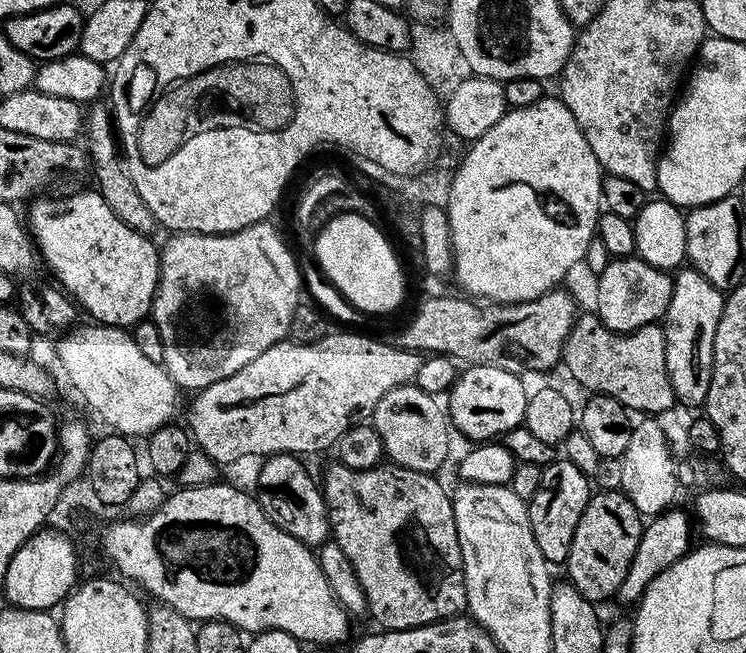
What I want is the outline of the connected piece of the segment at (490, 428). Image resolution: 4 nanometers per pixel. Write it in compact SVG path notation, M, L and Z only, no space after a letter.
M474 364L465 367L457 375L456 381L452 384L446 399L446 415L451 427L456 428L464 436L469 436L472 442L492 442L503 437L504 433L521 427L526 414L526 402L528 401L529 389L524 388L524 384L519 375L505 368L500 368L496 364Z

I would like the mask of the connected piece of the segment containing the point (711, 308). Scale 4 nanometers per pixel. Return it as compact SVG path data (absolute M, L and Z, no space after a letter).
M684 266L675 273L672 297L662 317L666 338L666 370L670 374L677 401L682 405L703 405L712 373L712 346L714 330L724 313L725 293L715 288L695 268Z

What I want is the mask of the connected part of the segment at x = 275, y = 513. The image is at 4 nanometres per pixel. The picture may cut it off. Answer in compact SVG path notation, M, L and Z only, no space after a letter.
M277 452L267 457L258 477L255 498L260 509L286 534L298 538L298 542L309 546L319 546L329 539L328 507L324 501L321 485L312 481L308 468L299 455L290 452Z

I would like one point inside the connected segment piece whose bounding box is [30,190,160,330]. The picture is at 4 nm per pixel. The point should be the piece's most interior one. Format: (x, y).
(112, 271)

